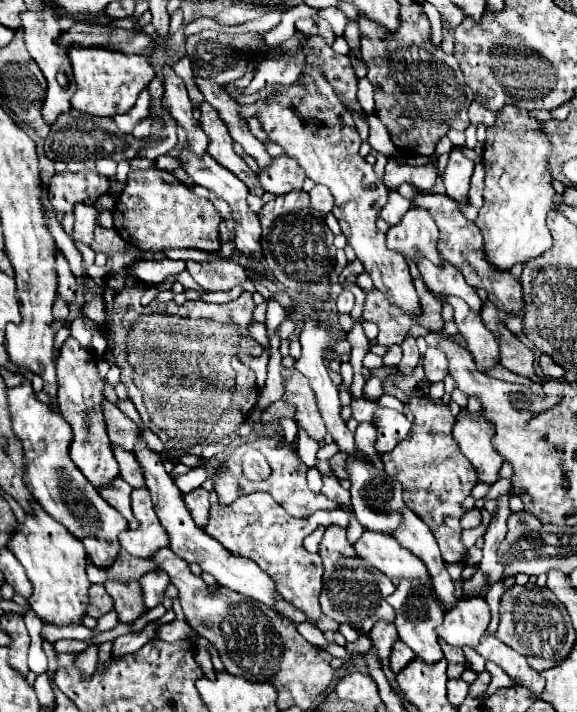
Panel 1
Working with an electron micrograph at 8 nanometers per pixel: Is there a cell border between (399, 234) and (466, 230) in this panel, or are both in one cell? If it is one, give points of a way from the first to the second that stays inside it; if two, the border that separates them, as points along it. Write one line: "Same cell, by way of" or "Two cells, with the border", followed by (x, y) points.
Two cells, with the border (413, 204), (428, 209), (434, 218), (439, 229), (437, 248), (443, 260)

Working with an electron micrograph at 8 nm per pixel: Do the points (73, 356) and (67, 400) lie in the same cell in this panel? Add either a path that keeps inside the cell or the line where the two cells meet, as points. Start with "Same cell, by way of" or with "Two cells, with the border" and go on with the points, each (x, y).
Same cell, by way of (69, 379)

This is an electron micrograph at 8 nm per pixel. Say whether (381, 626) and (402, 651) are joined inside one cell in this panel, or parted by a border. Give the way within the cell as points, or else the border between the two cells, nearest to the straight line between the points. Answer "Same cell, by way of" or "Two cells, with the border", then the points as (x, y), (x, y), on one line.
Two cells, with the border (395, 674), (390, 669), (388, 657), (390, 651), (392, 650), (392, 647), (394, 646), (394, 643), (399, 638)

